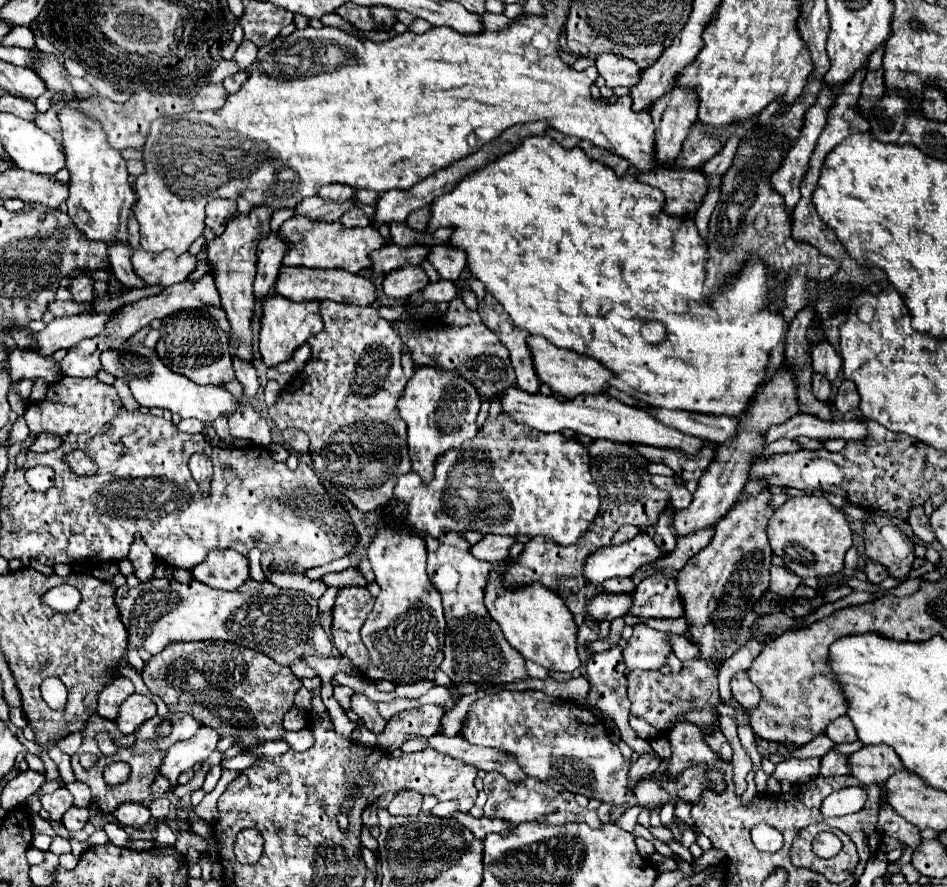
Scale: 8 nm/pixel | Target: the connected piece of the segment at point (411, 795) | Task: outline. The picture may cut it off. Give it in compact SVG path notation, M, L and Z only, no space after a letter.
M399 792L395 800L387 806L389 812L419 812L423 804L423 796L417 792Z

